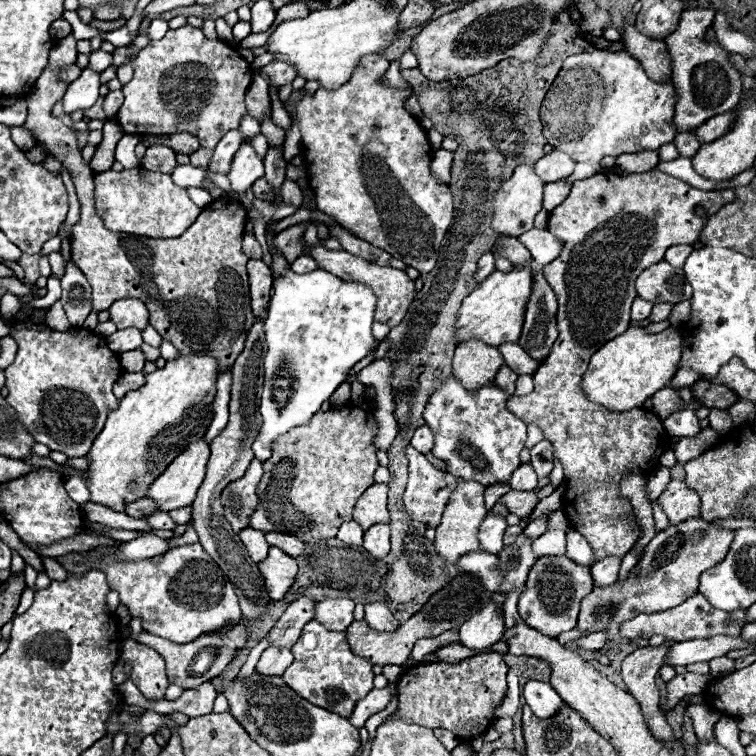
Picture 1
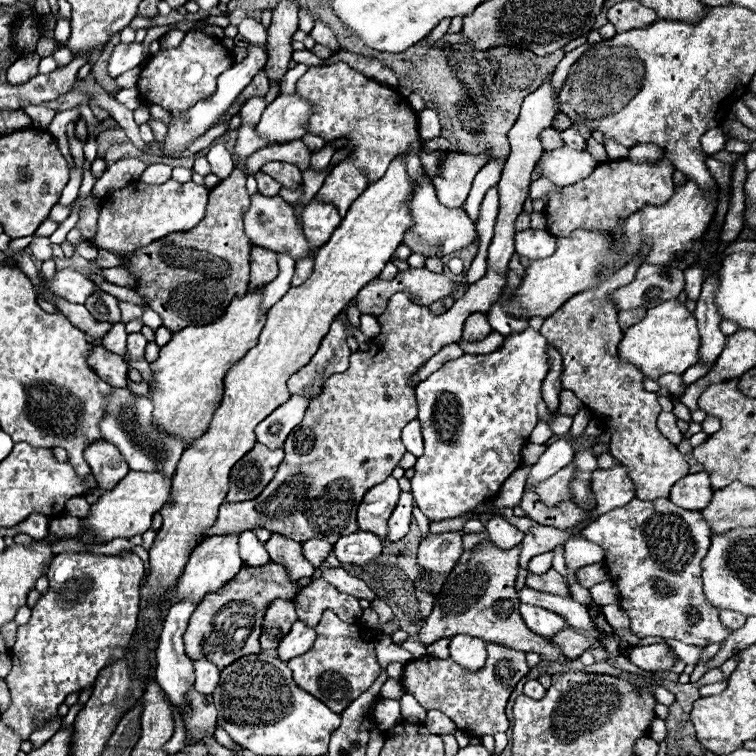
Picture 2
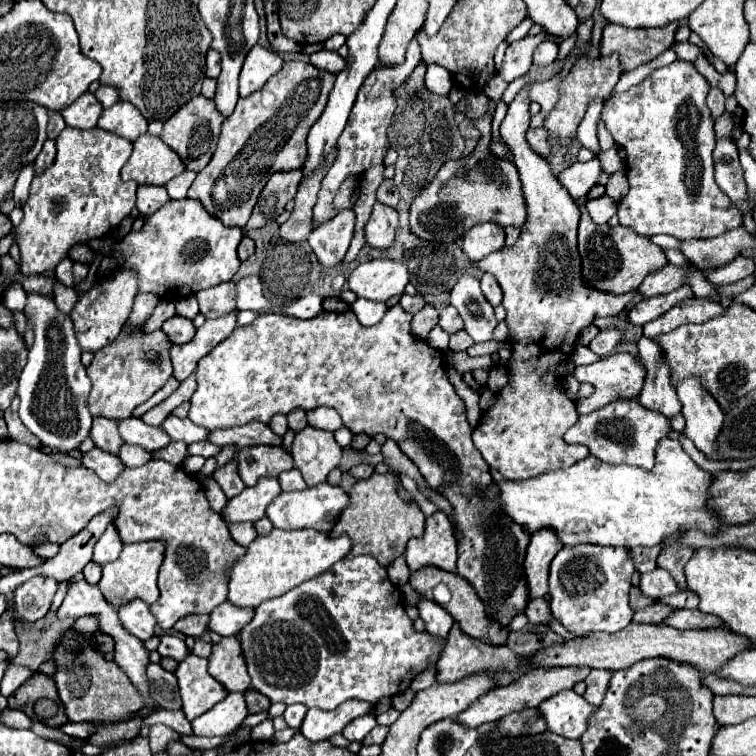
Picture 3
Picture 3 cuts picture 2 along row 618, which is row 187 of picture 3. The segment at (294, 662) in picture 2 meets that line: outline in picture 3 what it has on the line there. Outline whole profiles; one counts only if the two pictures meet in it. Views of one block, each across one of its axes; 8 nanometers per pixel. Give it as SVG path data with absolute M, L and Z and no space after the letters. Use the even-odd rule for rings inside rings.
M414 36L414 40L408 46L404 64L396 64L392 68L386 68L386 66L378 64L370 72L370 76L364 80L364 84L360 86L356 102L354 102L350 118L348 118L348 124L346 124L346 128L344 128L344 132L342 132L342 136L336 144L336 158L332 162L330 170L324 174L322 188L318 192L318 202L316 202L314 214L312 214L314 228L328 222L328 220L332 220L338 214L338 210L334 208L334 196L336 196L340 184L348 176L362 176L370 166L384 162L388 150L392 148L390 138L388 138L388 126L390 126L390 120L392 120L394 110L396 110L394 92L408 78L408 72L412 72L412 68L416 68L416 64L420 64L420 62L422 62L420 44L418 44L418 36Z

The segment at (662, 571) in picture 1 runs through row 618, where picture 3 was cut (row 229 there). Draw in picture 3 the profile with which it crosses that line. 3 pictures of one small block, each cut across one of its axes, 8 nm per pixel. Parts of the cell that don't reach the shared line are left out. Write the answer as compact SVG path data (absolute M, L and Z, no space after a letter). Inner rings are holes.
M580 206L582 218L578 226L578 252L582 258L582 280L584 284L612 294L626 294L636 290L648 272L660 270L668 260L664 250L650 242L648 236L636 236L636 232L624 226L596 226L588 216L586 208Z

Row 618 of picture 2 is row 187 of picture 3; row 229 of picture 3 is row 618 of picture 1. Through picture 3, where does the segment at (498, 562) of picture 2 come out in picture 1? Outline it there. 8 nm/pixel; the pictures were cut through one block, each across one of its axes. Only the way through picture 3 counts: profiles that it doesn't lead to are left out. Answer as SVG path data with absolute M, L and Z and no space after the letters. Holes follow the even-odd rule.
M460 572L454 580L450 580L442 590L438 590L434 596L430 596L428 604L424 604L424 608L420 608L420 612L416 612L408 622L404 622L398 630L394 632L374 632L368 628L368 624L362 622L352 622L346 630L346 640L352 648L352 652L356 652L358 656L368 658L372 664L396 664L402 666L408 662L412 646L422 640L422 638L436 638L440 636L440 632L446 630L456 630L460 628L468 618L474 616L474 612L480 610L480 604L490 602L492 600L492 592L488 592L474 576Z

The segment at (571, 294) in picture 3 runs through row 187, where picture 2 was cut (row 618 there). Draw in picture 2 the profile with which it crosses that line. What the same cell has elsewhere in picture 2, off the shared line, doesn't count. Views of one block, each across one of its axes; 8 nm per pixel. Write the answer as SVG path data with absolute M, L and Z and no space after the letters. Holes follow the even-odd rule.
M520 604L520 614L522 614L522 620L526 622L526 626L544 638L550 638L556 632L568 628L568 624L562 616L556 616L554 612L548 612L548 610L538 608L538 606Z

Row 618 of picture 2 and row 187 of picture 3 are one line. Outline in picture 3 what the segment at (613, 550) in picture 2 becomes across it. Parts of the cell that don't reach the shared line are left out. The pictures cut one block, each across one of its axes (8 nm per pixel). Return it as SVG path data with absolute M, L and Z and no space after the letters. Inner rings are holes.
M676 60L670 66L656 68L646 80L632 86L628 92L612 98L604 104L602 116L614 142L628 154L626 176L630 182L628 196L618 204L620 226L632 228L636 234L654 236L670 234L678 240L688 238L714 238L732 228L742 226L740 210L714 182L714 122L706 106L708 96L706 78L684 60Z

